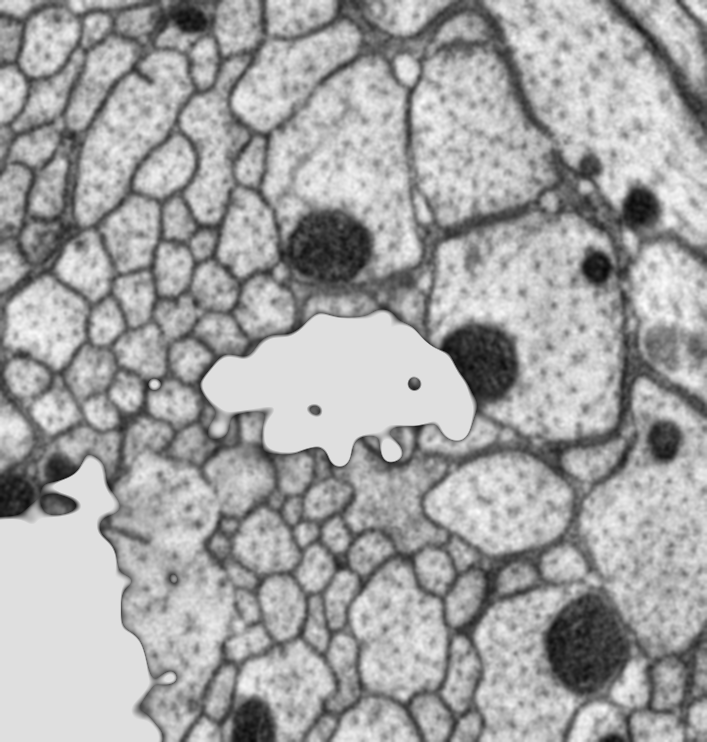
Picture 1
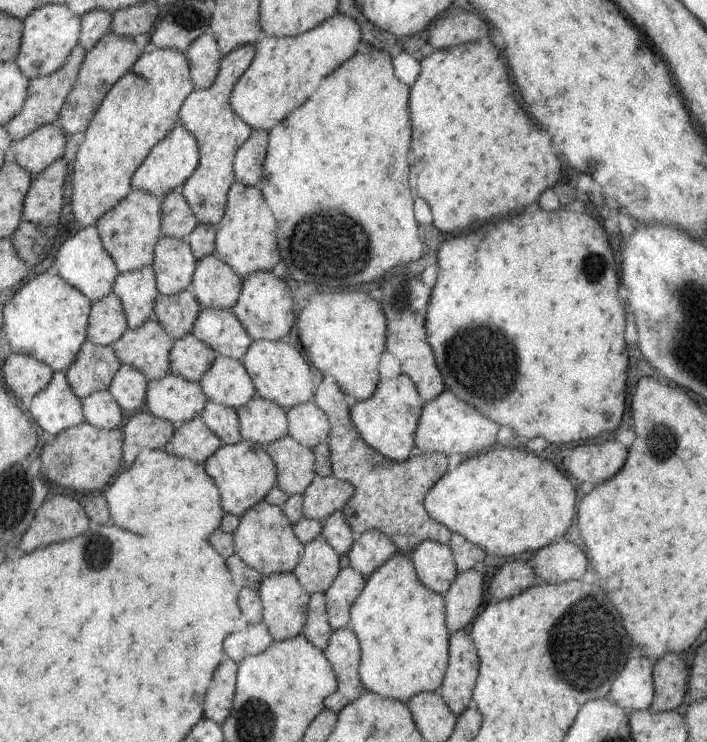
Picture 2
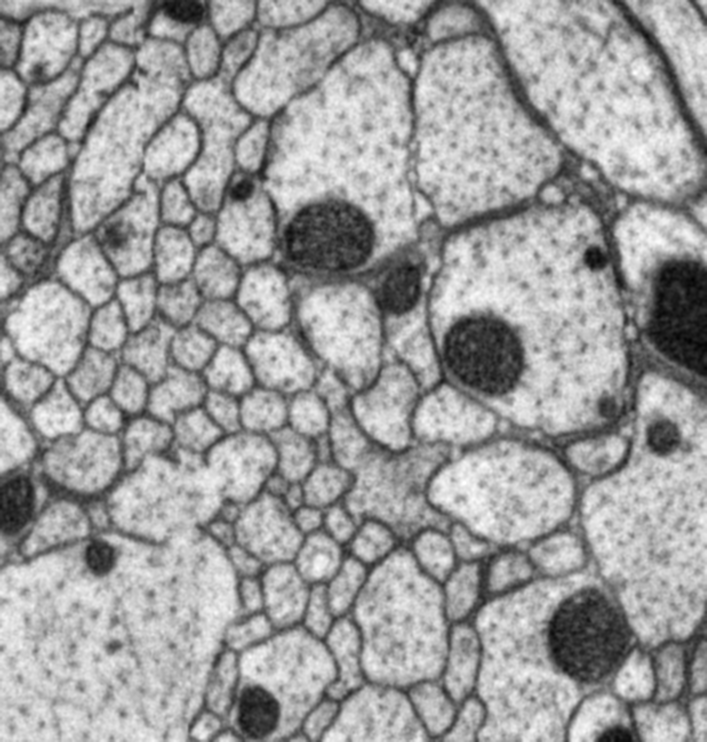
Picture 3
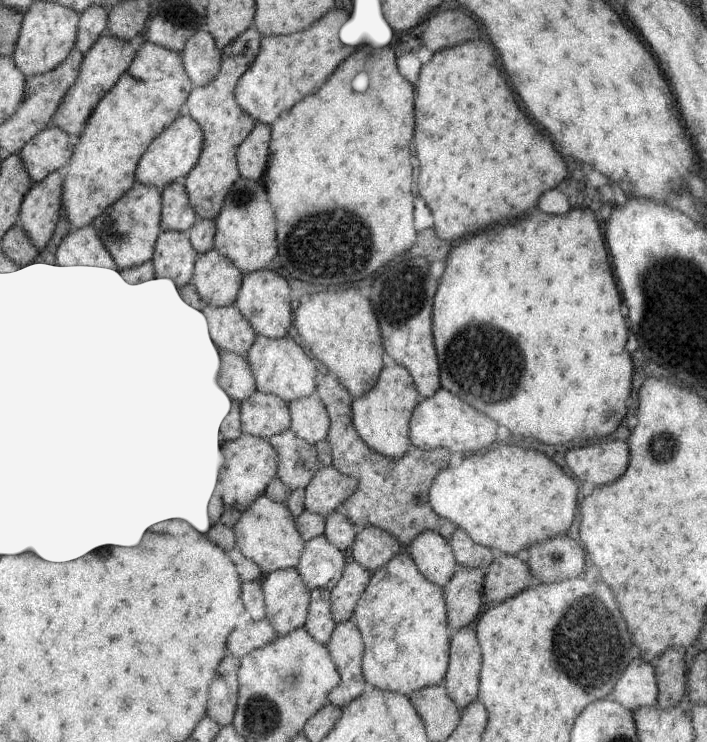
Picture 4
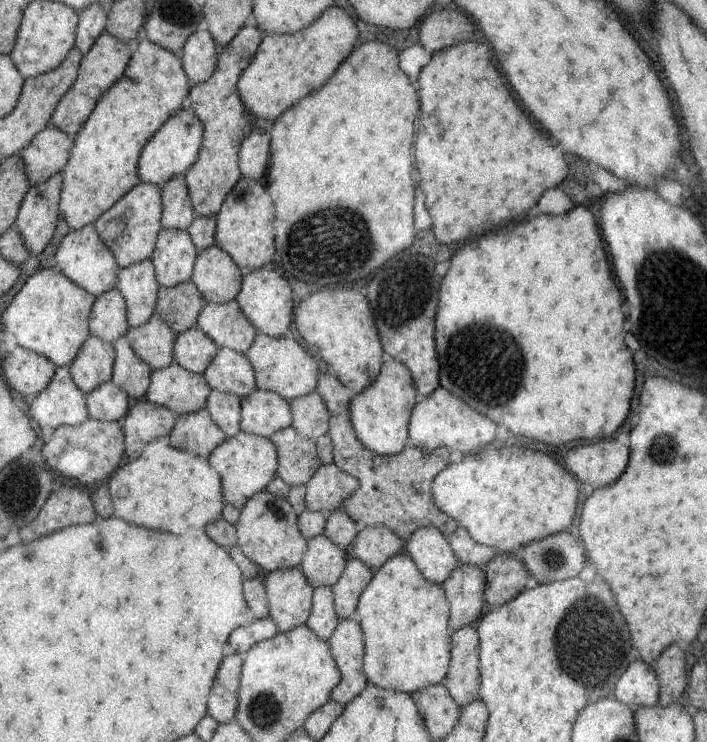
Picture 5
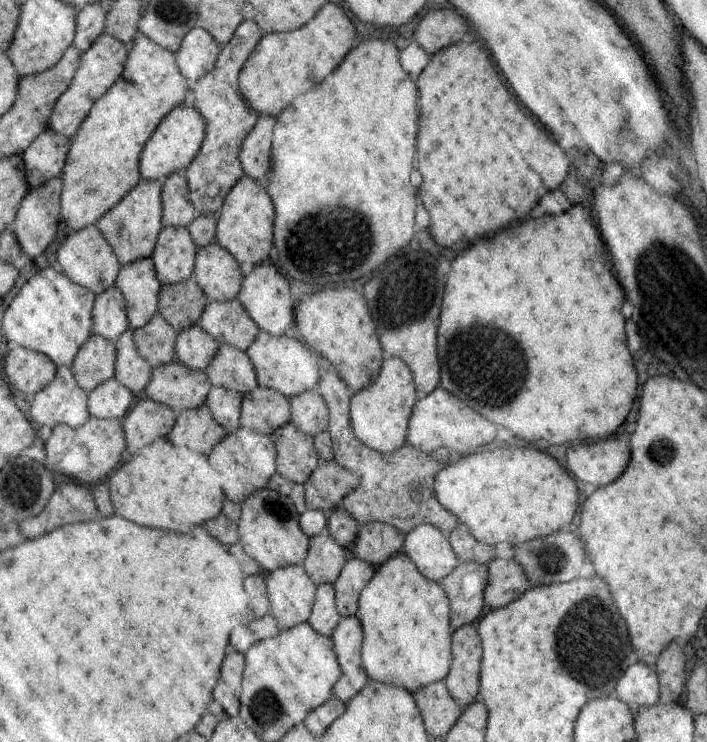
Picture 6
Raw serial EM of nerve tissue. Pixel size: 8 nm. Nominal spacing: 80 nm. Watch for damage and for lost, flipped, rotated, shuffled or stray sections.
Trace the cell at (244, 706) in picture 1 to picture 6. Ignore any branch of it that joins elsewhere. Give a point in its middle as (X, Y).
(286, 678)

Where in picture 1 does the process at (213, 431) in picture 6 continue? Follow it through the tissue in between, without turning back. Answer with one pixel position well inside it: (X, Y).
(191, 443)

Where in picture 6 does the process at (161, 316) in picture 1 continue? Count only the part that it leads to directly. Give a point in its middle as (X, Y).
(181, 306)

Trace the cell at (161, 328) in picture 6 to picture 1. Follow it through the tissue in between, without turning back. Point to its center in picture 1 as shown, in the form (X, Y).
(143, 351)

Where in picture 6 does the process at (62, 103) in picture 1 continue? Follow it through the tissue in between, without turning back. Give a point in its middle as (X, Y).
(8, 136)

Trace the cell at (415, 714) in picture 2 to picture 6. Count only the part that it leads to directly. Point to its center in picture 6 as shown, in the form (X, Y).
(439, 712)

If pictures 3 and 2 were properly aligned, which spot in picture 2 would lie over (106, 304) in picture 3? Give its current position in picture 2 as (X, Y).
(106, 296)

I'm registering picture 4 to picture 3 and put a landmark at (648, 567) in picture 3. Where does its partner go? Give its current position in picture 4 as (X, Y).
(648, 575)

